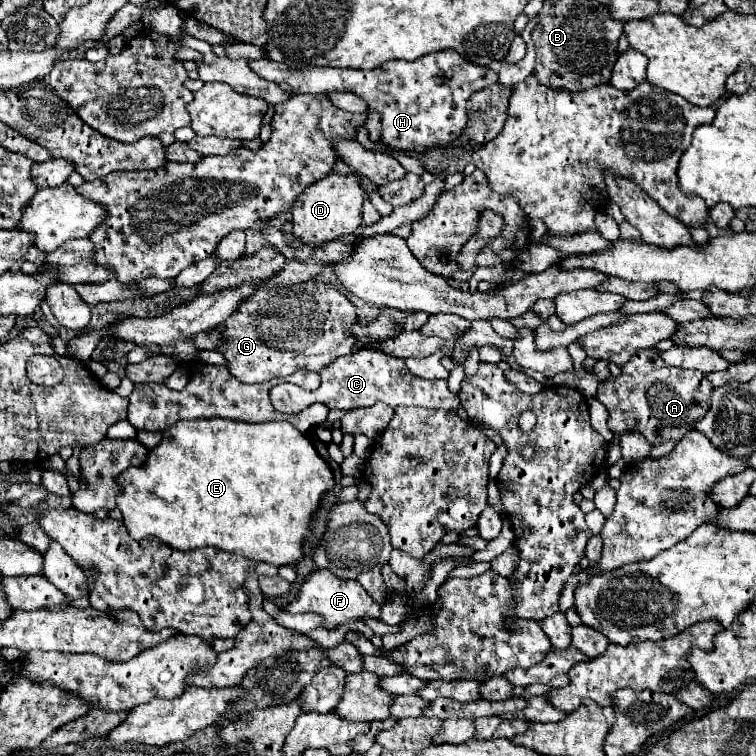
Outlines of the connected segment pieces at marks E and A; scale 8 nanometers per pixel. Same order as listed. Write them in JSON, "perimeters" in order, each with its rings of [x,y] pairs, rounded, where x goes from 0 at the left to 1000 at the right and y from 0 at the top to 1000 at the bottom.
{"perimeters":[[[[262,553],[262,556],[235,556],[228,566],[222,566],[222,571],[214,574],[214,585],[204,595],[196,598],[196,608],[188,616],[175,616],[175,619],[169,619],[169,624],[161,624],[153,632],[153,640],[159,640],[159,646],[161,646],[161,651],[153,656],[153,669],[161,677],[164,696],[180,714],[185,714],[190,709],[206,709],[217,720],[222,720],[228,725],[238,725],[238,728],[259,728],[259,725],[280,722],[280,725],[288,725],[296,730],[317,730],[339,743],[376,749],[376,746],[392,746],[394,741],[399,741],[399,714],[410,704],[410,688],[421,672],[423,653],[429,653],[431,648],[437,648],[442,643],[442,630],[439,630],[437,616],[415,595],[413,585],[381,558],[325,561],[325,558],[299,556],[299,553]]],[[[865,460],[847,463],[823,487],[817,500],[804,500],[791,513],[791,529],[804,540],[804,563],[810,571],[823,574],[825,569],[841,566],[854,582],[868,590],[886,579],[899,582],[915,561],[931,550],[939,540],[942,508],[931,503],[929,492],[910,492],[902,487],[884,487]]]]}

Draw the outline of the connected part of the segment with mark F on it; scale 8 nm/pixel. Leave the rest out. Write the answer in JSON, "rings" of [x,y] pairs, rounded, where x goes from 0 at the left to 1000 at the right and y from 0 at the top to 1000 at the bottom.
{"rings":[[[415,754],[402,772],[397,775],[394,786],[389,788],[389,794],[384,799],[376,802],[378,810],[384,812],[394,812],[394,810],[415,810],[421,815],[429,817],[426,828],[431,833],[442,833],[452,825],[460,825],[466,820],[476,820],[476,817],[500,817],[503,815],[503,799],[497,799],[497,794],[492,794],[492,788],[471,770],[471,767],[452,767],[447,762],[442,762],[434,754]]]}

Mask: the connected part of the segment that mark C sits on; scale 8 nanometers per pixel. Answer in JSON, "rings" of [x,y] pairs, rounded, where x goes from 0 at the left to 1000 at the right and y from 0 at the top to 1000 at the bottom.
{"rings":[[[474,463],[460,471],[450,471],[450,476],[442,476],[434,487],[423,492],[426,508],[415,517],[402,517],[399,513],[385,508],[368,508],[357,519],[357,529],[365,537],[365,542],[378,548],[392,548],[415,532],[431,534],[437,542],[471,542],[471,540],[487,540],[497,532],[508,532],[519,540],[524,537],[558,537],[558,540],[585,540],[593,545],[601,545],[608,532],[606,524],[601,524],[590,503],[561,503],[537,487],[534,476],[511,471],[503,463]]]}

